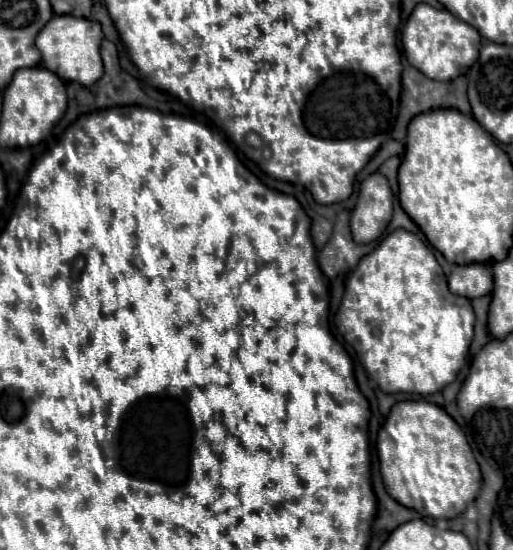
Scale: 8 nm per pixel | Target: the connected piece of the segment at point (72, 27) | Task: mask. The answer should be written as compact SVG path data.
M53 16L49 24L39 32L35 44L41 52L41 64L51 72L57 72L67 82L79 82L83 86L95 84L103 76L103 62L99 46L103 40L101 24L75 16Z

